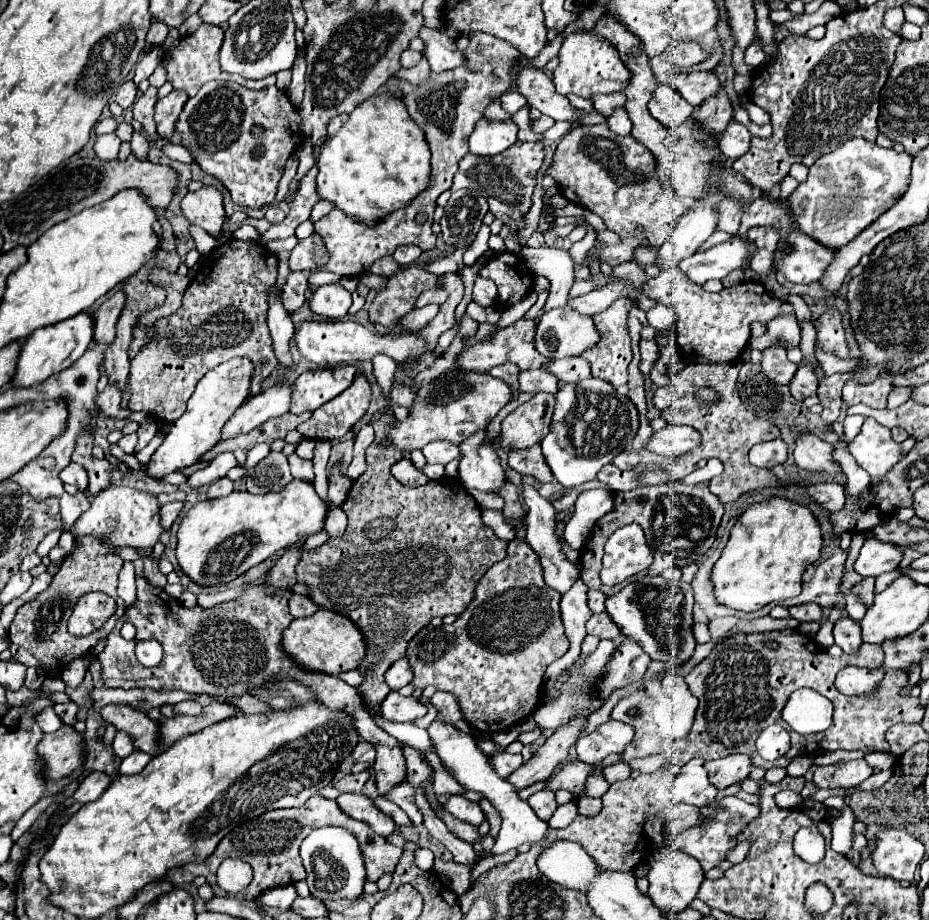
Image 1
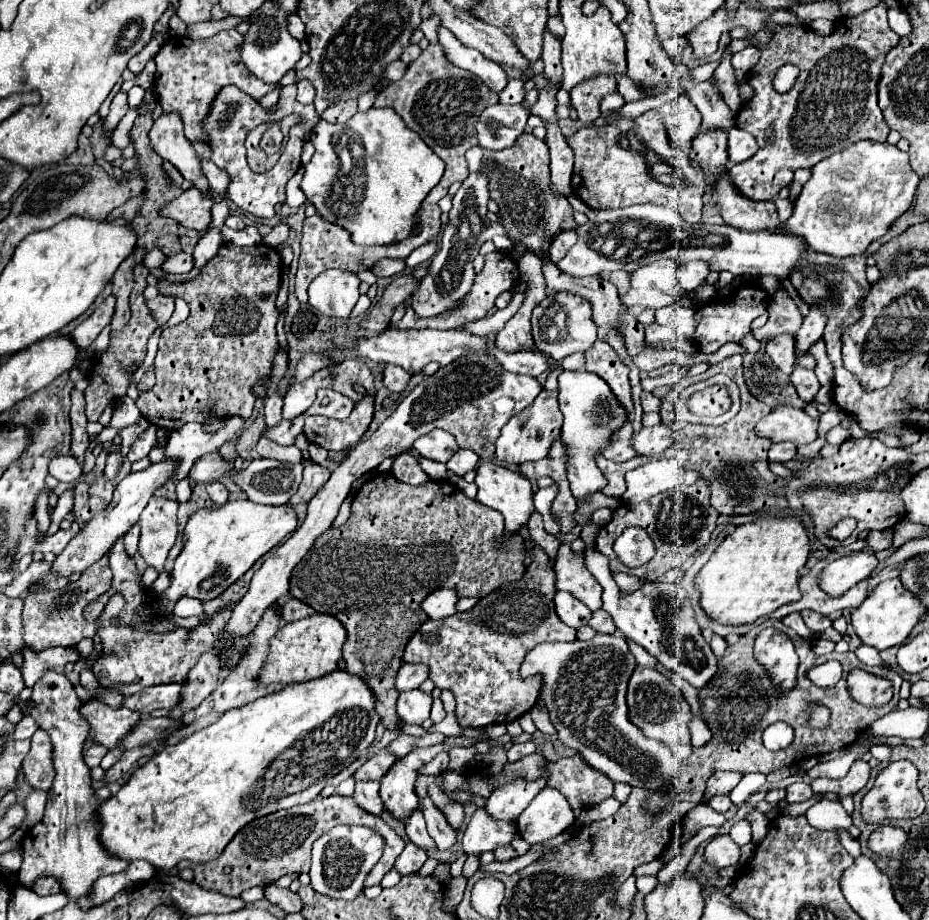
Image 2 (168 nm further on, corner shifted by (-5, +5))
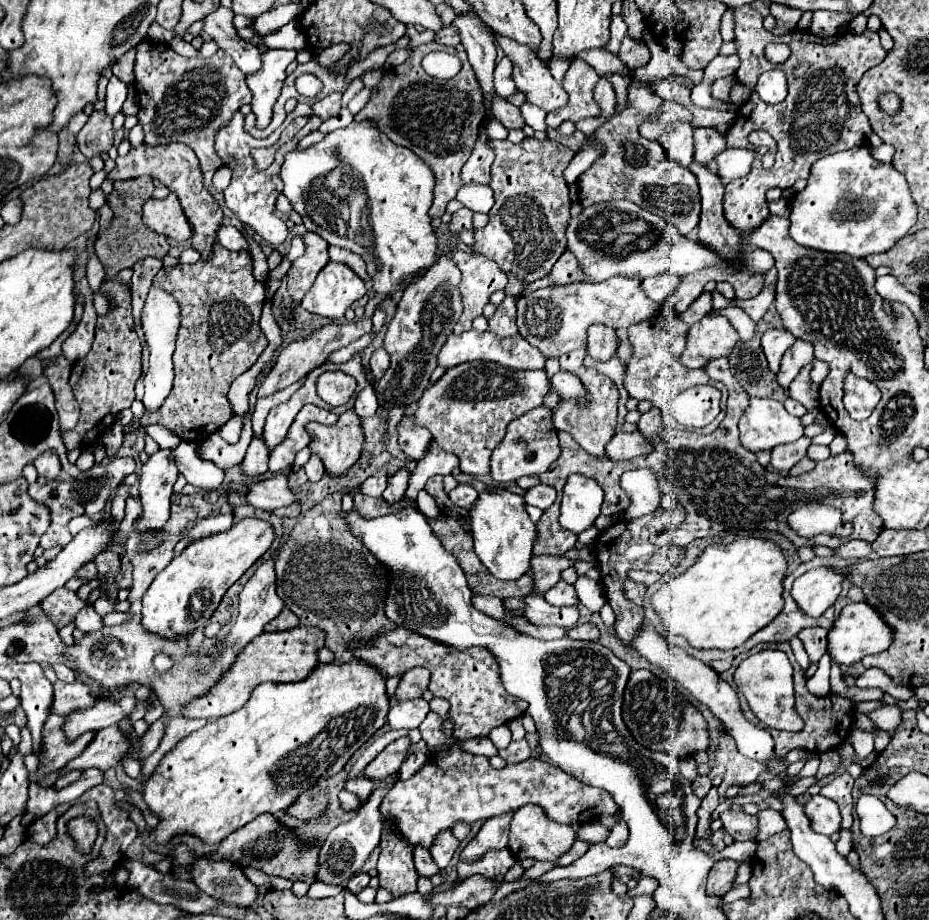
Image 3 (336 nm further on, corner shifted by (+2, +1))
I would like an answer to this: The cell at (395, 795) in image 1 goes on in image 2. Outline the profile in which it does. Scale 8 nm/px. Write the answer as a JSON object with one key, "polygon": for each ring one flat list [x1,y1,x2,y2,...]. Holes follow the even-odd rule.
{"polygon":[[423,799,423,815,427,821,427,829,431,839,437,843,439,849,451,849,457,841,457,833,455,829,447,823,445,815,433,805,431,799]]}

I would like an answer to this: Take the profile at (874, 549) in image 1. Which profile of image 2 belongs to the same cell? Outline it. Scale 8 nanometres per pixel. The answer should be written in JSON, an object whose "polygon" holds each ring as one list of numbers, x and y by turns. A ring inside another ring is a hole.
{"polygon":[[873,551,851,553,851,555,839,557,833,563,829,563,817,577,817,585,829,597,841,597,857,581,867,579,877,565,879,561]]}

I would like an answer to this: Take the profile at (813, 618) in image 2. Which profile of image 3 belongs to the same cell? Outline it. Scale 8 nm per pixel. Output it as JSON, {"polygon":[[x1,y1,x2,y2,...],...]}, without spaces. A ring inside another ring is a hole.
{"polygon":[[808,627,808,629,800,631,798,637,802,639,810,661,818,661,826,653,826,649,828,649,826,635,828,635,828,631,822,627]]}

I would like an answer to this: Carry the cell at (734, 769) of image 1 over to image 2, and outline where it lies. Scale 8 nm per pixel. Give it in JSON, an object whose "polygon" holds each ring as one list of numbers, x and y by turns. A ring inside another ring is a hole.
{"polygon":[[717,771,709,781,707,781,707,791,705,791,705,803,713,795,727,795,733,791,733,787,741,781,741,775,735,775,733,771]]}

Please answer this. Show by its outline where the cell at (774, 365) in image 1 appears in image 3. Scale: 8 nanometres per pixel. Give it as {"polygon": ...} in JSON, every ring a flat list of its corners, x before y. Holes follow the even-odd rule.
{"polygon":[[770,329,762,335,762,349,764,349,764,355,768,359,772,373,778,373,782,355,794,341,796,341,796,337,784,329]]}

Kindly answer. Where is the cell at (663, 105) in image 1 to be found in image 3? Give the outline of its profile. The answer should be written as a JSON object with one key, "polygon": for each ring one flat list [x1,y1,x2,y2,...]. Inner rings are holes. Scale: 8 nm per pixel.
{"polygon":[[672,121,664,127,664,133,660,135,660,143,666,149,666,153,678,161,680,165,688,167,694,157,694,127,688,121]]}

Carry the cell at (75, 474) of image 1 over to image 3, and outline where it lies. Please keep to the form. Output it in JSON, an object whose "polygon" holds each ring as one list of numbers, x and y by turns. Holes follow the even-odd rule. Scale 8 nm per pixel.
{"polygon":[[52,451,42,453,42,455,34,461,34,467,36,467,38,475,44,475,48,481,56,481,56,479,60,477,60,471,62,471,62,465,60,465,58,455,52,453]]}

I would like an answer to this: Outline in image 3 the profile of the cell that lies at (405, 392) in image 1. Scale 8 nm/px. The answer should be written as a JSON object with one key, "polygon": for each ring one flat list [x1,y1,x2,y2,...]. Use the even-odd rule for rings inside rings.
{"polygon":[[378,349,378,351,372,353,370,371,372,371,372,375,376,377,376,381,384,377,384,371,388,371,388,363,390,363,390,359,388,359,388,353,386,353,384,349]]}

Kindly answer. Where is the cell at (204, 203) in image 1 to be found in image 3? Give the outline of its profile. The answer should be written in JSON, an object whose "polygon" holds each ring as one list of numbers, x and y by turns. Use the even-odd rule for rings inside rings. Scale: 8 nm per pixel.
{"polygon":[[170,193,166,199,148,199,148,203,144,203,144,223,152,231,176,239,178,243,192,237,192,225,188,223,176,193]]}

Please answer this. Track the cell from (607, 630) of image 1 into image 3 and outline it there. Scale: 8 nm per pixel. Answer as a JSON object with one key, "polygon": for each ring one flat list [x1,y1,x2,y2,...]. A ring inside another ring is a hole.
{"polygon":[[584,623,568,629,570,639,584,639,584,641,598,641,600,639,600,629,594,623]]}

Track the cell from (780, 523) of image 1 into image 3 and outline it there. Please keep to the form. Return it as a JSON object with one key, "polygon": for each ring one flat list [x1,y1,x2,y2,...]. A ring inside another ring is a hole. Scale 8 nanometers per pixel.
{"polygon":[[746,537,728,545,710,545,686,573,652,597,652,605,662,615,666,635,682,635,698,649,734,649,780,613,786,571,788,561,772,539]]}

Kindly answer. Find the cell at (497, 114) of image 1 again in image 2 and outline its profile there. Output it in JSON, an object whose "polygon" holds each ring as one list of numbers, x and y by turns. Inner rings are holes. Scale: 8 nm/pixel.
{"polygon":[[521,77,509,79,509,85,505,87,505,91,502,91,498,97,501,104,515,105,515,103,521,103,523,97,525,97,525,81]]}

